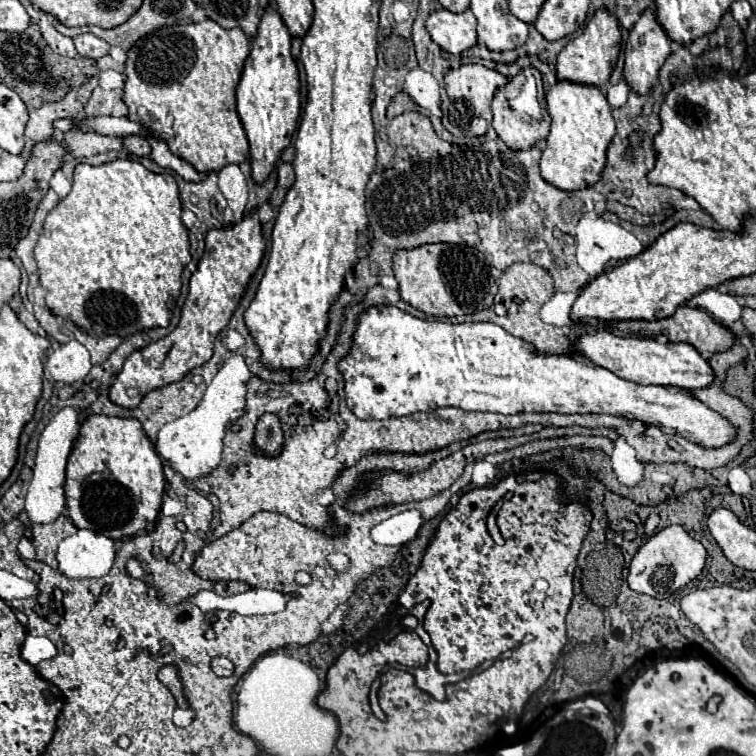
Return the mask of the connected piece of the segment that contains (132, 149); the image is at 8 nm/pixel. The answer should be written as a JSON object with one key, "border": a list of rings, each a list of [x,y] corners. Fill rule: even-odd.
{"border":[[[131,135],[131,137],[125,137],[123,143],[125,143],[125,149],[127,149],[129,153],[137,155],[137,157],[147,157],[147,155],[151,153],[151,145],[149,145],[147,139],[143,139],[143,137]]]}

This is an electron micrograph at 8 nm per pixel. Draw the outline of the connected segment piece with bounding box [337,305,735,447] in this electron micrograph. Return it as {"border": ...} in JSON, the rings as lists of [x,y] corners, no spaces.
{"border":[[[375,305],[365,309],[363,313],[359,313],[357,317],[357,327],[353,333],[353,345],[351,351],[337,363],[339,373],[345,379],[345,395],[347,395],[347,405],[351,407],[351,411],[359,417],[359,419],[389,419],[389,417],[403,417],[403,415],[413,415],[417,411],[429,413],[435,411],[439,407],[459,407],[465,411],[495,411],[501,415],[513,415],[513,413],[521,413],[521,411],[535,411],[535,413],[609,413],[609,415],[619,415],[619,417],[627,417],[627,419],[639,419],[651,425],[657,425],[663,433],[669,435],[679,435],[685,439],[691,439],[695,443],[699,443],[701,447],[721,447],[723,443],[729,443],[735,435],[735,429],[715,411],[711,411],[709,407],[705,407],[701,401],[693,399],[691,395],[687,395],[681,389],[671,389],[671,387],[659,387],[659,385],[639,385],[627,379],[621,379],[617,375],[613,375],[611,371],[603,369],[603,367],[595,367],[593,363],[587,363],[579,357],[573,355],[547,355],[547,353],[539,353],[531,343],[527,343],[525,339],[513,337],[511,333],[507,333],[503,327],[495,325],[495,323],[443,323],[443,321],[429,321],[429,319],[417,319],[411,313],[405,313],[401,309],[397,309],[395,305]]]}

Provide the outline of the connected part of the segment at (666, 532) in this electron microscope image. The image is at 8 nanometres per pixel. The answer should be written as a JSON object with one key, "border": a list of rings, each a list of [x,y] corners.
{"border":[[[669,525],[647,539],[647,543],[635,553],[631,565],[629,565],[629,577],[627,583],[633,591],[665,599],[673,595],[679,587],[693,581],[705,567],[707,551],[705,547],[689,535],[689,531],[683,525]]]}

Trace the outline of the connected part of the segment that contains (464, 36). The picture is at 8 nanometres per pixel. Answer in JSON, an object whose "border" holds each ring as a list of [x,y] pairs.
{"border":[[[437,9],[429,15],[425,23],[431,39],[445,51],[459,55],[461,51],[473,47],[477,43],[475,27],[477,19],[471,9],[463,13],[453,13],[447,9]]]}

